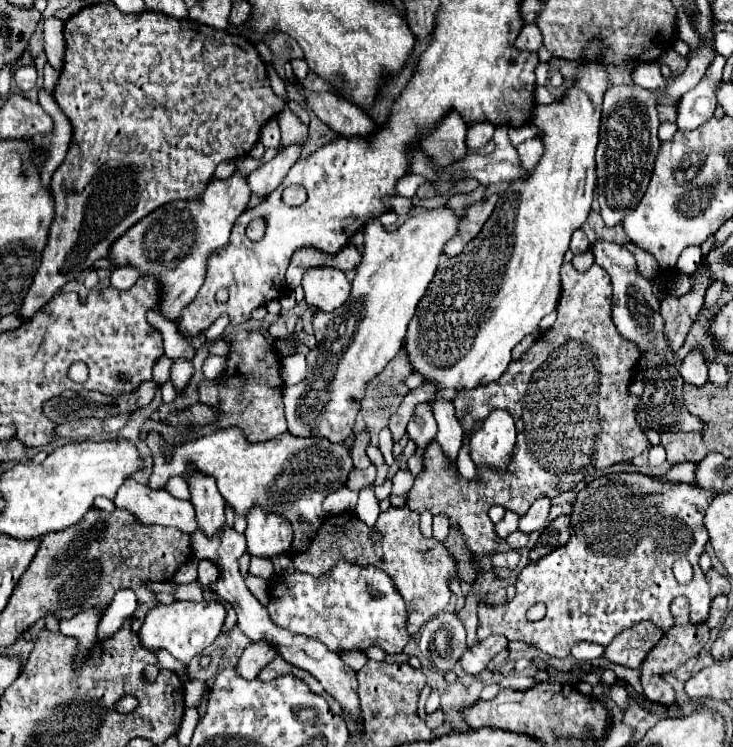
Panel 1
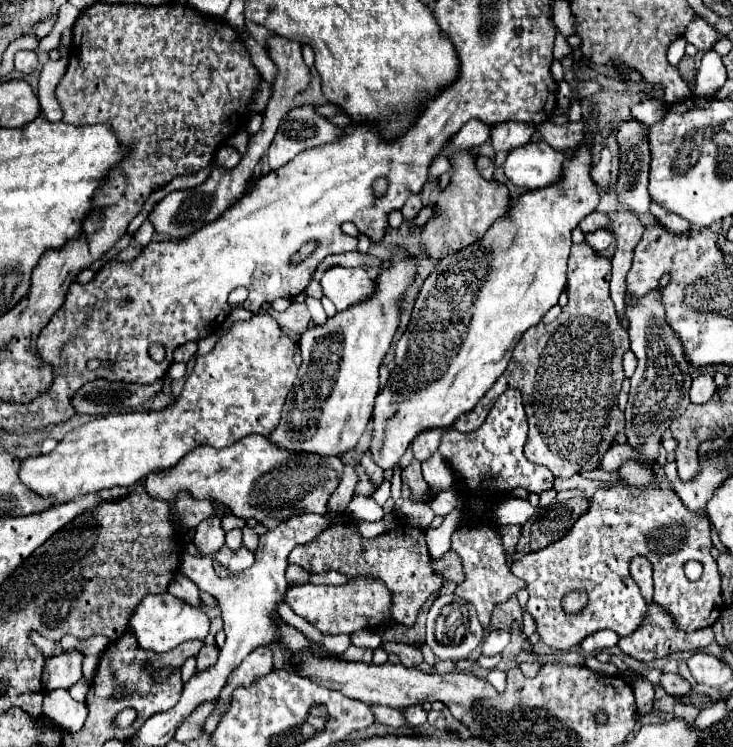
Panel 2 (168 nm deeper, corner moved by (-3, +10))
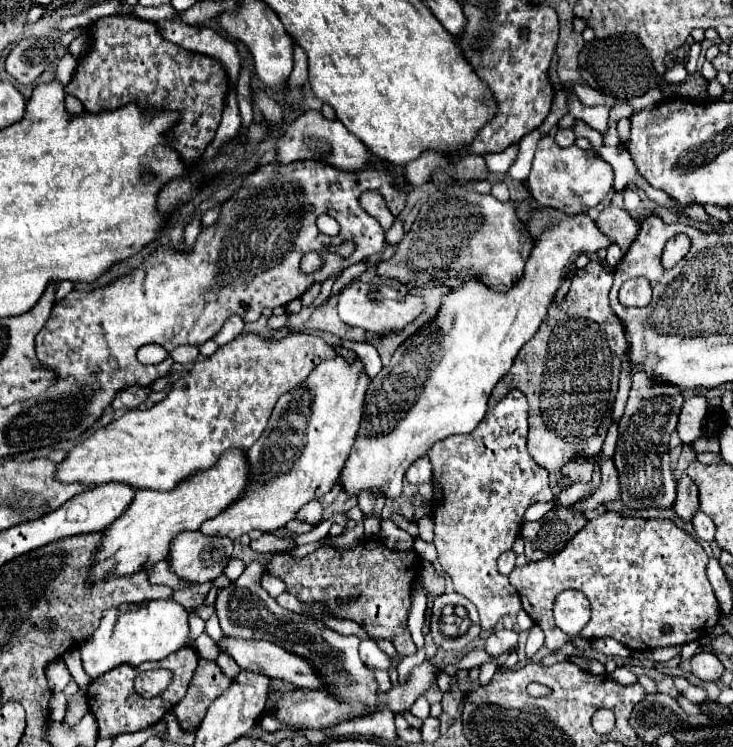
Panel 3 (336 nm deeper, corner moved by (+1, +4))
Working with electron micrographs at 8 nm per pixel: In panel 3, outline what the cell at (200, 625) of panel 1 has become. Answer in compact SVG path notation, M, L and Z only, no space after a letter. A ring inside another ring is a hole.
M172 599L150 601L142 605L134 605L134 603L120 605L120 607L108 609L100 621L100 627L94 631L94 635L80 645L82 665L86 675L94 681L102 673L122 663L138 667L144 661L160 661L168 657L170 653L186 647L188 637L190 637L188 611Z

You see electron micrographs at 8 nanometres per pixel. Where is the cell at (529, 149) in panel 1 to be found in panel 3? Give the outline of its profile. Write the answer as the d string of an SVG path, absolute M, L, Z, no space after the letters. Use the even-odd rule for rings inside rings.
M558 129L558 133L556 133L554 139L556 139L556 143L558 143L560 147L570 147L570 145L574 145L576 135L574 135L572 129Z

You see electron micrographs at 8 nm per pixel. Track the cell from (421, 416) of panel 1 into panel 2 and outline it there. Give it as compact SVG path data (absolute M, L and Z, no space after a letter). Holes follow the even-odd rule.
M434 429L430 433L420 433L416 439L414 439L414 457L422 463L426 459L430 459L436 451L438 451L438 437L442 435L442 429Z

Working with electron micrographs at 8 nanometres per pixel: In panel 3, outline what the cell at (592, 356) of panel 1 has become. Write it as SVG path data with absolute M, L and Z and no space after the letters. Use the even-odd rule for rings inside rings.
M590 261L586 267L578 269L566 299L560 307L554 303L548 309L538 333L520 349L518 357L508 375L504 375L490 395L490 403L498 403L508 391L518 389L526 395L530 411L528 411L528 451L530 457L540 465L546 467L548 473L562 473L566 463L580 457L594 457L604 443L606 431L612 423L612 407L614 395L618 391L618 375L622 355L626 351L626 335L620 319L614 315L608 303L608 291L612 287L614 269L610 265Z

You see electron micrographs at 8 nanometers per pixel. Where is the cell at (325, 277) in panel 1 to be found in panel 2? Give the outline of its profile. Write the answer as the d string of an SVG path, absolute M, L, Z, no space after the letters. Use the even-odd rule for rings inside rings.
M332 267L326 271L326 275L322 277L322 291L324 295L336 305L338 311L344 311L348 309L350 305L358 305L360 301L366 301L374 295L376 291L376 281L362 269L362 267L352 267L352 269L346 269L346 267Z

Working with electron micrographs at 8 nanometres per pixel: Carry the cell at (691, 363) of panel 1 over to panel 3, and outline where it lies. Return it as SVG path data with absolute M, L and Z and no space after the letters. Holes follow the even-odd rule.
M694 395L684 401L678 421L678 435L686 445L690 445L702 435L702 423L706 413L708 413L708 399L704 395Z

